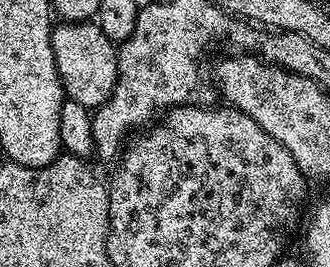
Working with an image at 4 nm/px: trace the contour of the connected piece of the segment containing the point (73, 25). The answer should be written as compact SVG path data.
M62 21L51 30L52 53L56 61L58 76L62 82L65 98L80 101L80 105L96 109L112 97L112 89L118 80L118 47L109 39L94 21Z

